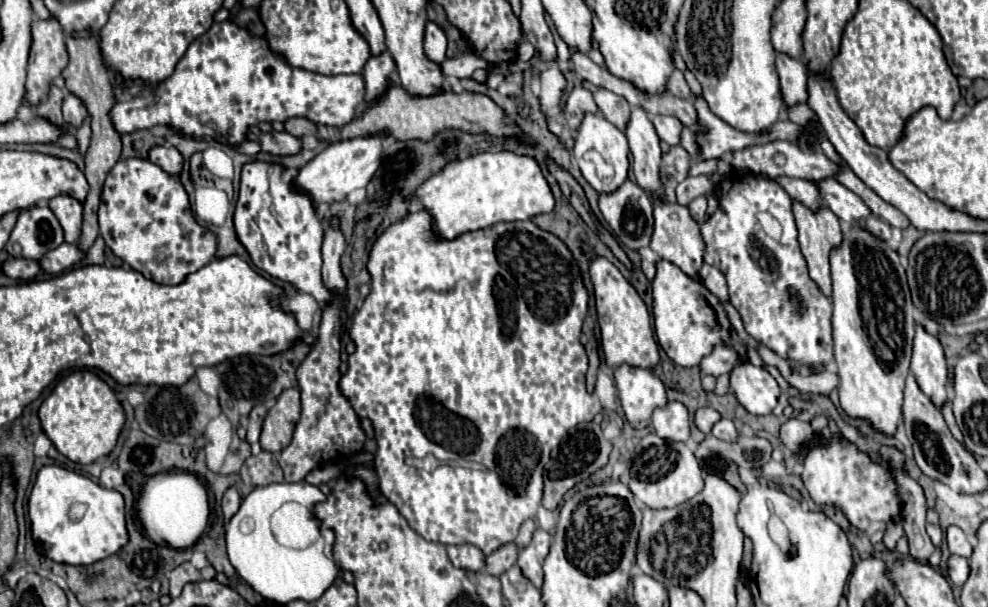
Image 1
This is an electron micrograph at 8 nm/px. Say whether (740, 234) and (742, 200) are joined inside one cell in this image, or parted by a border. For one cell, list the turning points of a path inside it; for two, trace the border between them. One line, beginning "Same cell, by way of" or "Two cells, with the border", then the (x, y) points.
Same cell, by way of (736, 227)

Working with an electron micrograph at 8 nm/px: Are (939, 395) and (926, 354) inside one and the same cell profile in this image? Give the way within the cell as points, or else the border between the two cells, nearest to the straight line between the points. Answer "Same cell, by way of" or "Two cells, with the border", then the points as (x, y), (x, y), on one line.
Same cell, by way of (941, 378)

